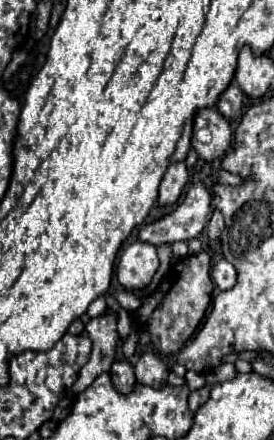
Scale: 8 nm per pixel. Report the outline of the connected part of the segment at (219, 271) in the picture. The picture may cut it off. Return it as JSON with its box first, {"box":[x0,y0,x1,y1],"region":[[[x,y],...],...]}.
{"box":[211,259,237,291],"region":[[[221,259],[219,263],[213,265],[211,277],[213,277],[213,281],[217,283],[217,287],[219,287],[221,291],[225,291],[225,289],[231,289],[231,287],[235,285],[235,281],[237,281],[237,271],[235,271],[235,267],[233,267],[229,261]]]}

